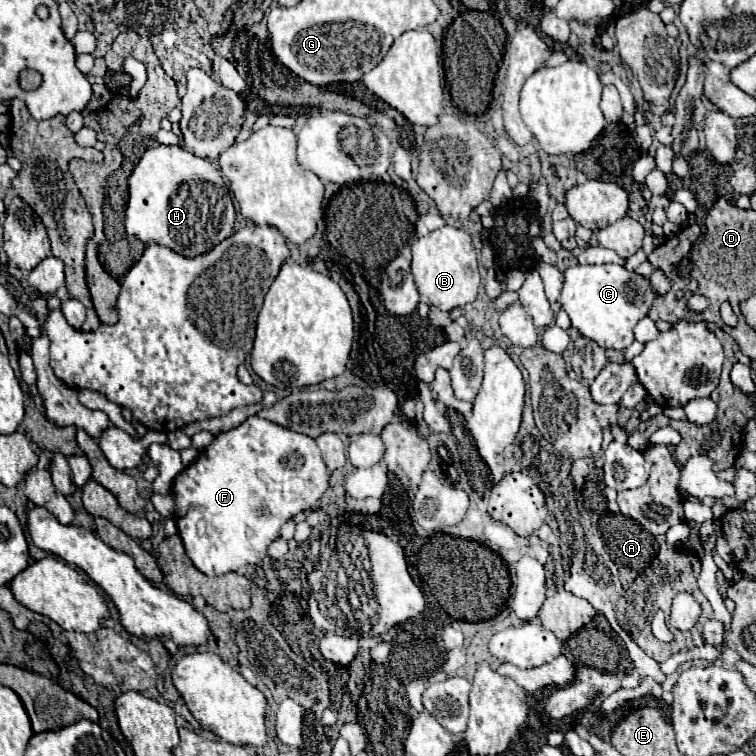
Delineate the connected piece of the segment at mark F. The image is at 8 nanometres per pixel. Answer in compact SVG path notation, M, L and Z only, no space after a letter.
M249 416L237 428L217 434L213 442L199 452L197 460L177 474L171 484L171 494L175 498L173 520L187 556L195 568L207 576L221 576L247 564L259 564L267 556L269 544L279 538L281 526L299 512L317 506L317 500L329 488L327 480L327 466L321 458L316 439L265 418Z

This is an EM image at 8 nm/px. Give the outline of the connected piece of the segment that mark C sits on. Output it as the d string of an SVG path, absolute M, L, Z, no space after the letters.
M579 264L567 268L559 298L563 310L571 318L571 328L575 328L581 336L597 342L599 346L613 350L625 350L633 342L633 328L643 316L647 316L653 300L655 292L651 290L649 280L637 276L635 272L627 272L617 264Z

